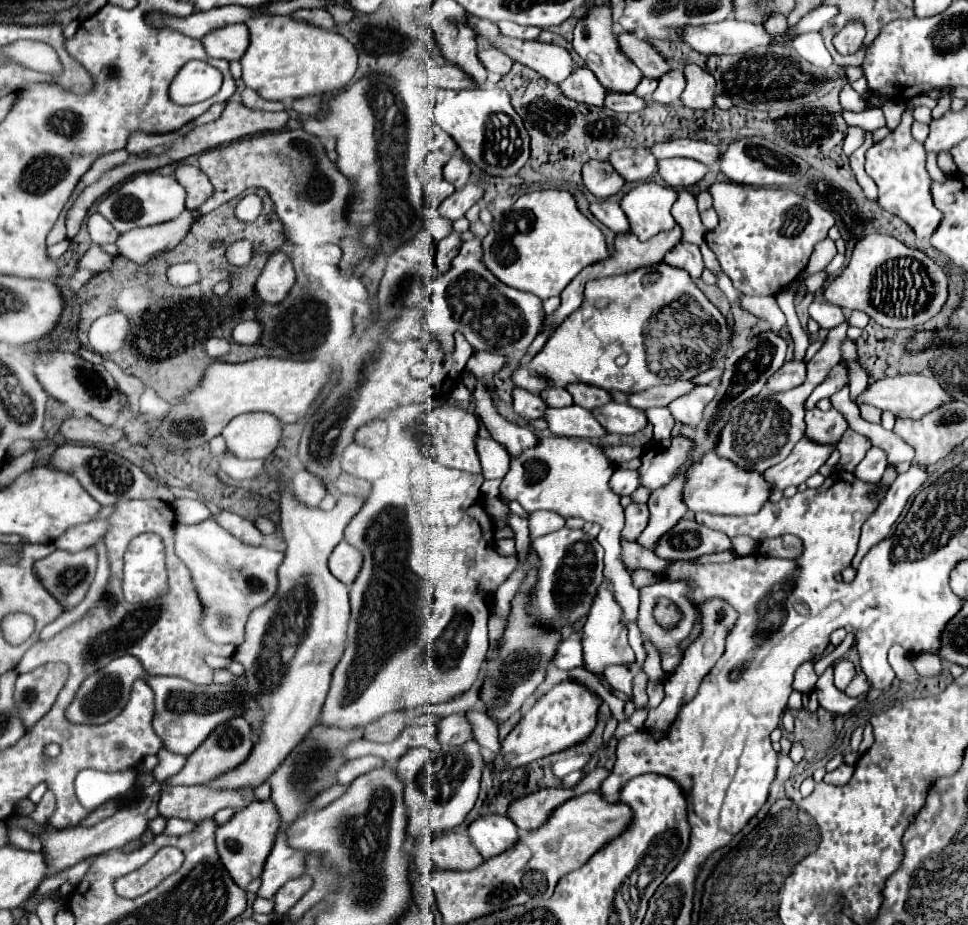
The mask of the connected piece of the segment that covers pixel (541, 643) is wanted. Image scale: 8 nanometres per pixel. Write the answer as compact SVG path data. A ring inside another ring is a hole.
M528 575L524 585L520 587L518 595L512 601L512 609L508 615L508 627L504 631L504 643L498 651L490 651L492 659L486 663L486 669L480 673L482 679L482 693L480 699L488 707L488 715L494 715L498 721L506 721L510 715L514 715L524 699L534 693L534 689L544 681L546 667L550 665L550 659L556 653L556 647L562 641L560 631L542 631L540 627L534 627L530 623L530 617L526 615L526 593L534 585L534 575Z

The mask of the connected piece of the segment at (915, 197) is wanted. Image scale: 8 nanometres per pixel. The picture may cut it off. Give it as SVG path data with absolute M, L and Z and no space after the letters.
M906 111L902 115L902 123L896 131L892 131L884 141L872 145L866 151L866 173L878 185L878 203L882 209L892 215L904 219L916 233L920 241L928 241L936 227L940 225L942 213L934 207L930 197L930 175L926 171L926 151L924 145L914 141L910 135L912 113Z

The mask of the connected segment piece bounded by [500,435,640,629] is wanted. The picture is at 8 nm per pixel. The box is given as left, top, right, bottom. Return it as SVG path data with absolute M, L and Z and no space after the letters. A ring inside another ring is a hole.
M542 437L540 443L532 449L522 451L522 455L510 459L510 471L502 479L500 485L500 497L504 497L506 503L518 501L526 511L554 511L564 519L578 517L590 523L600 525L598 543L604 547L604 579L610 585L610 591L614 595L614 601L622 609L622 625L628 629L628 625L638 615L638 589L632 585L630 571L626 569L622 561L622 545L620 545L620 531L624 527L624 509L620 505L620 495L616 495L608 481L612 473L616 471L614 463L608 461L598 445L592 445L586 439L572 439L572 437ZM536 463L544 463L548 473L546 477L536 479L536 471L528 469Z

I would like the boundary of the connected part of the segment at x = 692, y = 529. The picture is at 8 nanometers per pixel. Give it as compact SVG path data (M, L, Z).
M680 519L656 547L656 555L672 561L688 561L706 553L728 551L732 541L728 535L698 525L694 519Z

